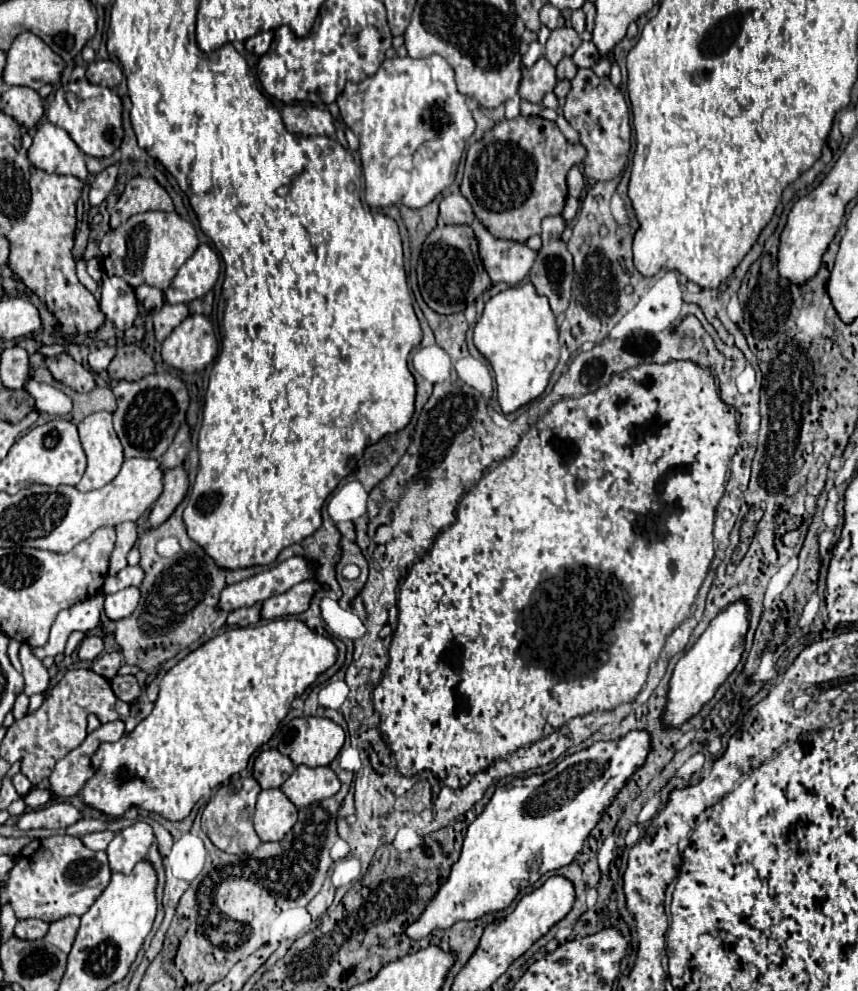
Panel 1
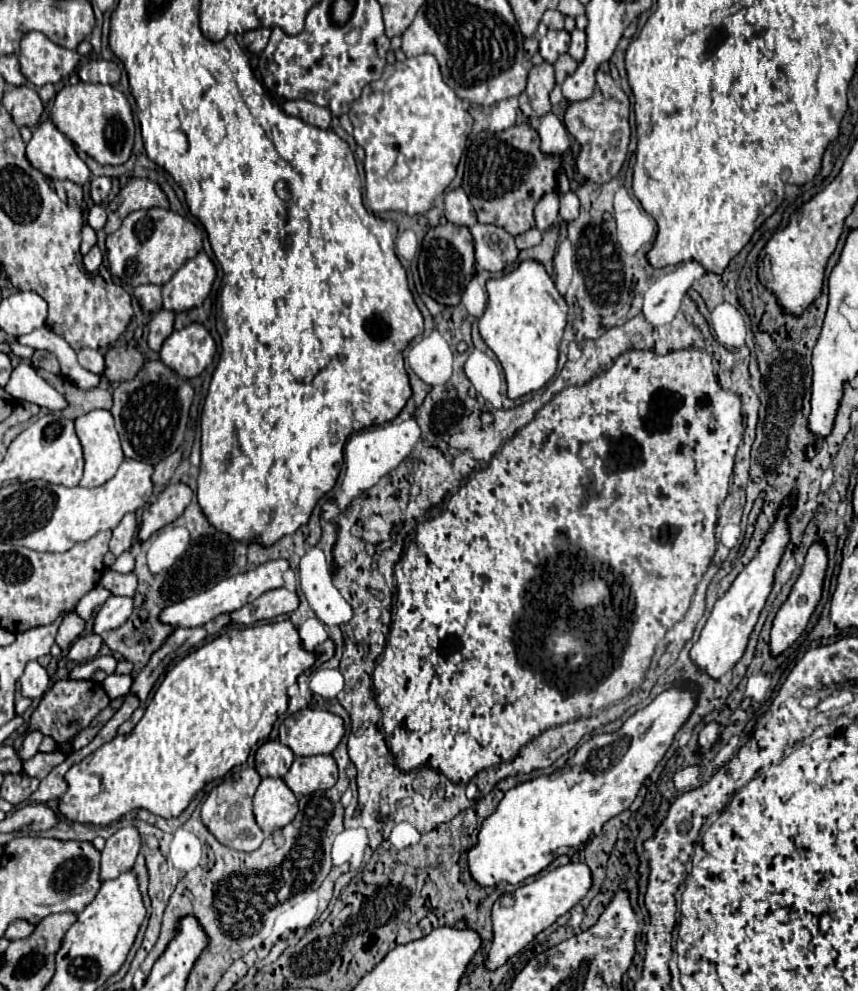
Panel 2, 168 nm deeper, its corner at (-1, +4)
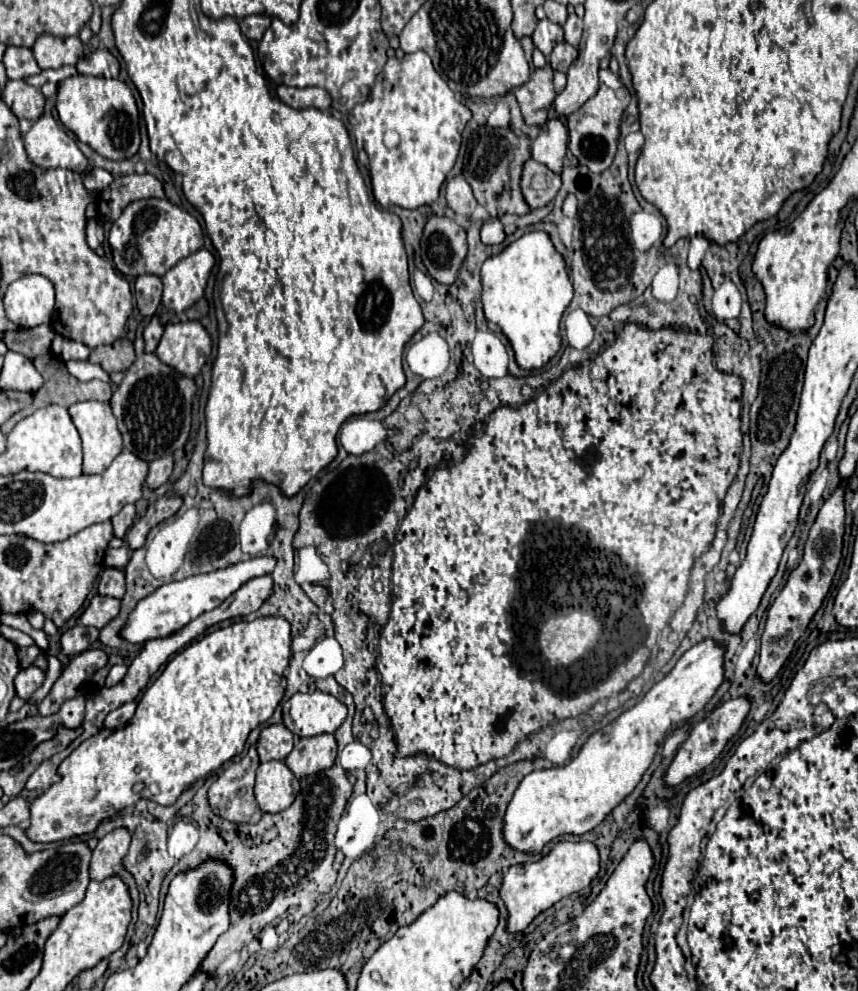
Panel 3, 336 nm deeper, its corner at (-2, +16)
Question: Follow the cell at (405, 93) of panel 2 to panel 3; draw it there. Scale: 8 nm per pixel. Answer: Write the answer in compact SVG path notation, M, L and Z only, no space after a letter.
M413 52L405 54L403 58L387 60L383 72L377 76L371 88L369 98L349 112L355 142L361 144L361 148L365 148L369 154L369 174L375 200L383 208L419 208L423 204L433 204L439 196L441 184L455 166L461 146L461 132L469 120L471 110L455 98L455 92L447 86L439 72L435 72L431 58L425 52Z

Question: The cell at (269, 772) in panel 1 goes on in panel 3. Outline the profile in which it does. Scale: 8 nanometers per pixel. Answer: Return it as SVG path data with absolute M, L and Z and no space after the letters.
M273 724L261 730L261 736L257 740L257 752L261 762L285 760L287 754L293 750L293 744L295 736L283 724Z

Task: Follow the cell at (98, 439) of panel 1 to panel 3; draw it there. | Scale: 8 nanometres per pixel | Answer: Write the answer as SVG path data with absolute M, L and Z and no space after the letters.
M79 402L69 408L71 420L77 426L81 440L83 440L83 474L101 474L121 452L121 432L117 430L117 420L111 412L111 406L107 402Z

